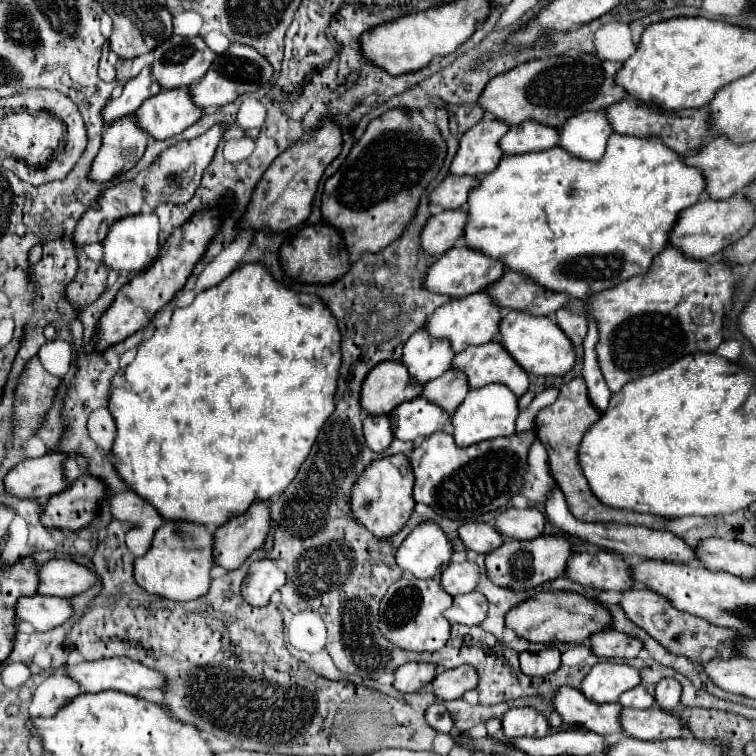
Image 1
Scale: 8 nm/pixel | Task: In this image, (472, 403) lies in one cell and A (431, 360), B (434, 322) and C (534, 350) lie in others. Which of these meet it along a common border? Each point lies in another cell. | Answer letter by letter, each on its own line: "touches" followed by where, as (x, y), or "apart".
A: apart
B: apart
C: apart

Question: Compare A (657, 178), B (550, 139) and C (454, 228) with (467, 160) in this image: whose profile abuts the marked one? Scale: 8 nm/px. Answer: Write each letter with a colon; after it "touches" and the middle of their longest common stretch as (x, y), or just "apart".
A: touches (495, 167)
B: touches (499, 141)
C: apart

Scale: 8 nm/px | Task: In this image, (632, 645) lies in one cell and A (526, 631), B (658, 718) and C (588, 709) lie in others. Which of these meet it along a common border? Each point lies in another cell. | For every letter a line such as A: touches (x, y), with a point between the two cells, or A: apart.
A: touches (598, 632)
B: apart
C: apart

